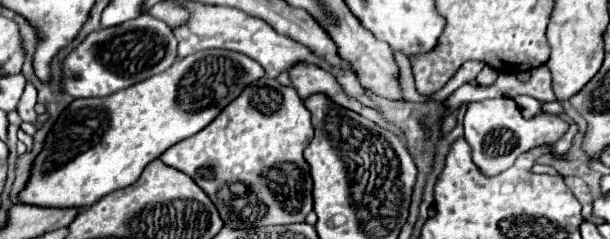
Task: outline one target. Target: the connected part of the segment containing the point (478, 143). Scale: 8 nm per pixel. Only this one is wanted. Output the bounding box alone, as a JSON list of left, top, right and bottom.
[465,99,569,175]

